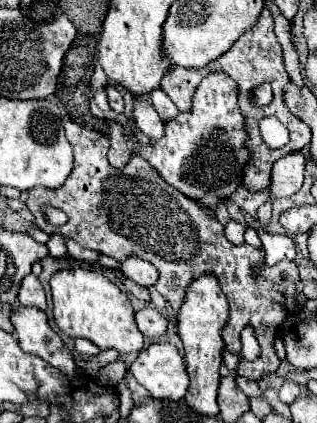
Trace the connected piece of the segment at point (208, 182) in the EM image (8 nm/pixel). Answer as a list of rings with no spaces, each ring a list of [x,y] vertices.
[[[211,72],[205,76],[193,96],[191,112],[169,120],[165,124],[165,136],[161,140],[153,140],[147,148],[141,146],[135,136],[129,136],[121,124],[107,120],[107,126],[111,166],[125,166],[131,158],[131,150],[135,150],[163,176],[165,182],[189,198],[199,200],[207,208],[227,200],[241,184],[243,166],[249,160],[249,152],[245,148],[247,132],[237,104],[237,82],[233,82],[225,72]]]

